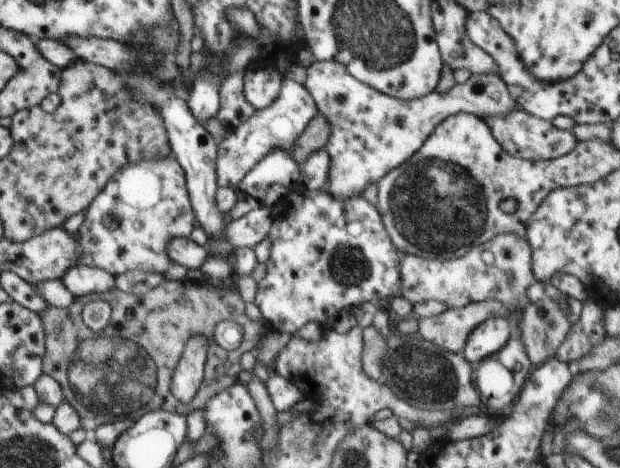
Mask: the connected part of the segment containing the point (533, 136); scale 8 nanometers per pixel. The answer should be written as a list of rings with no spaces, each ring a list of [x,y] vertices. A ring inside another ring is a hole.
[[[523,108],[514,109],[509,115],[489,116],[482,120],[489,126],[494,138],[503,149],[521,159],[531,161],[555,159],[568,154],[578,141],[573,131],[564,131],[555,123],[534,116]]]

